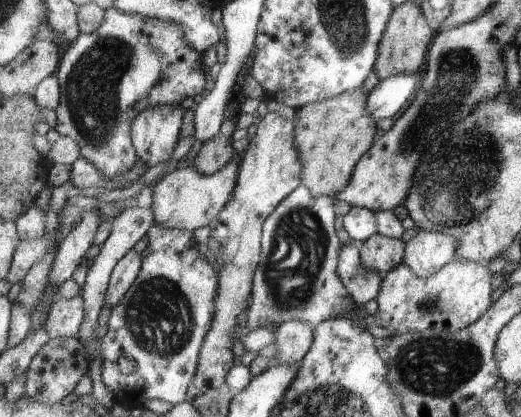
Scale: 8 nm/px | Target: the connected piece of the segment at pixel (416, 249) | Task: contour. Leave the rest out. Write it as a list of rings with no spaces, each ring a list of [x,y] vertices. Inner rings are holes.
[[[421,229],[406,242],[404,263],[417,276],[429,278],[455,260],[458,246],[455,237]]]

